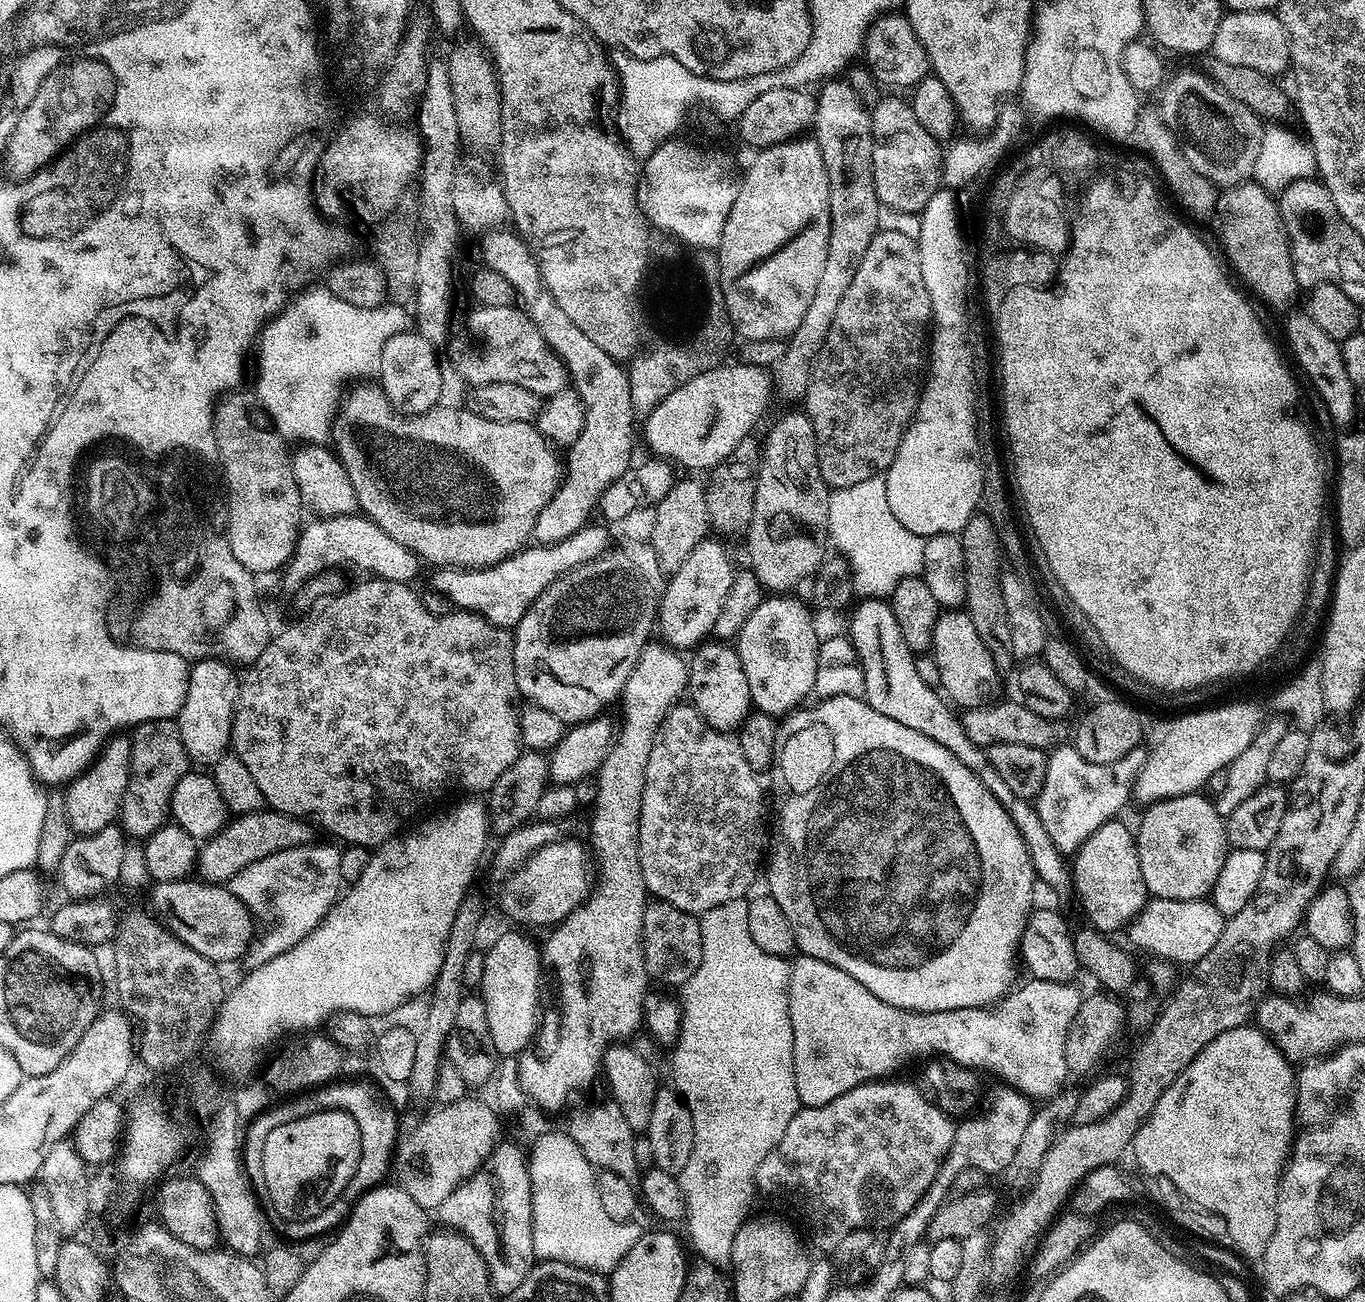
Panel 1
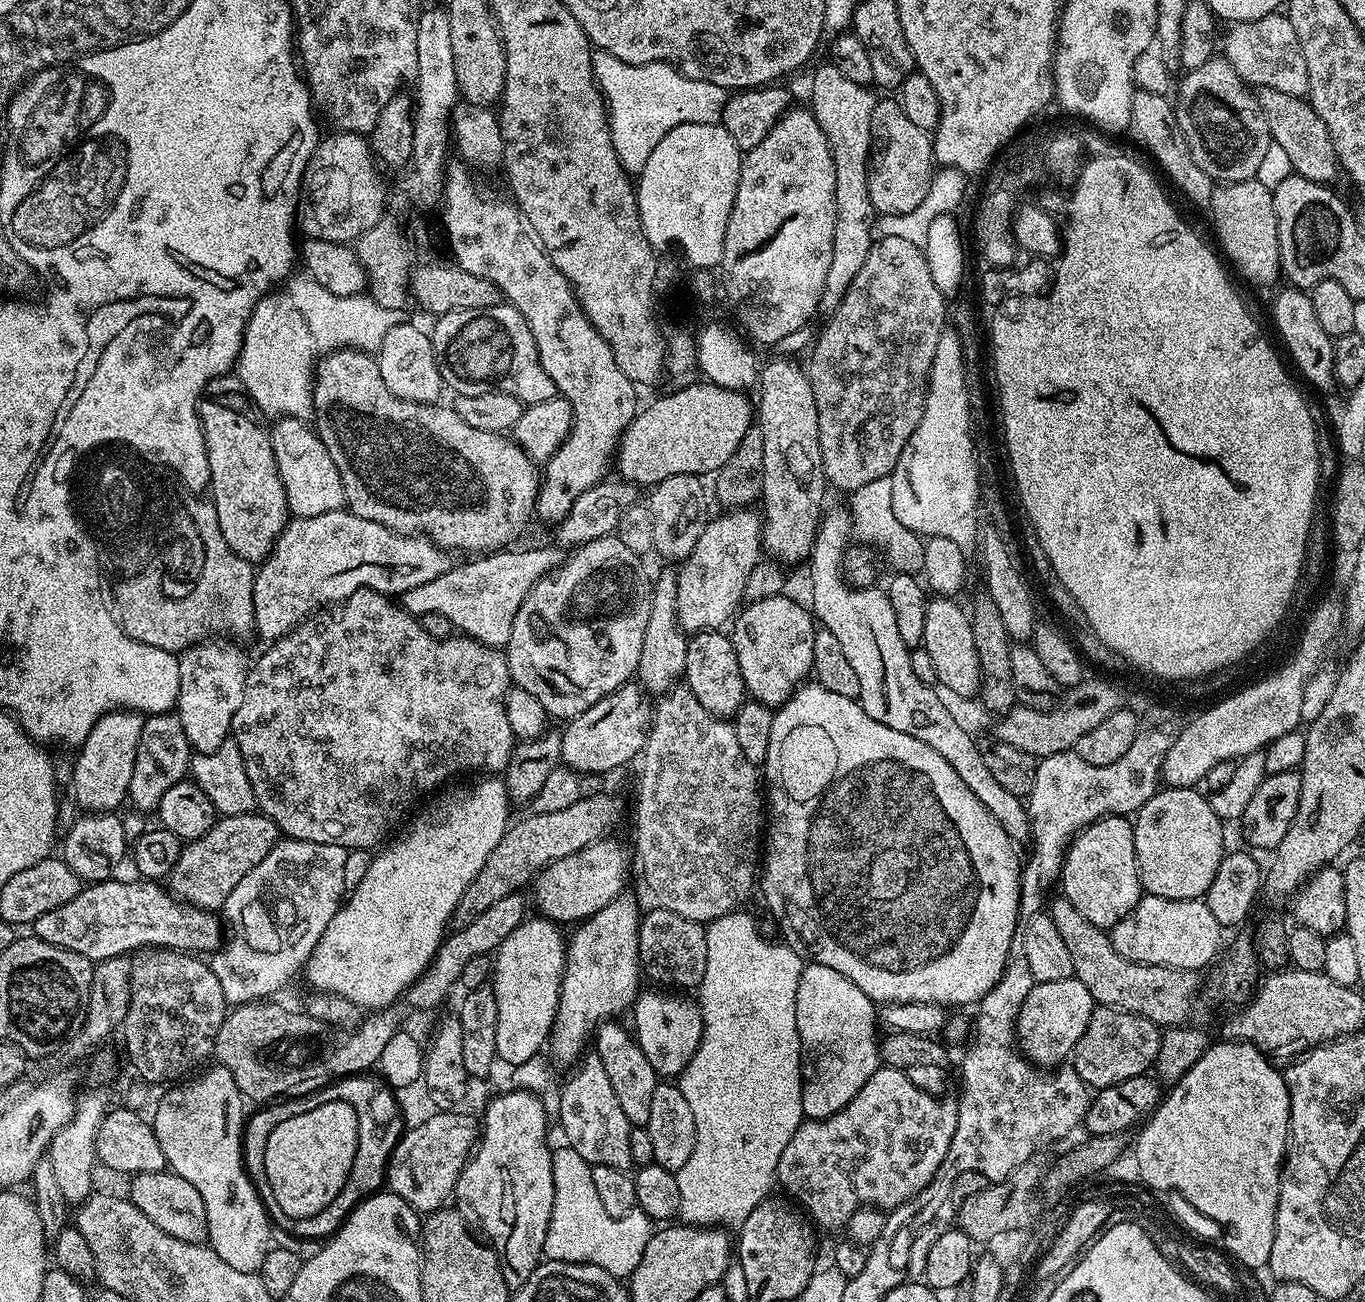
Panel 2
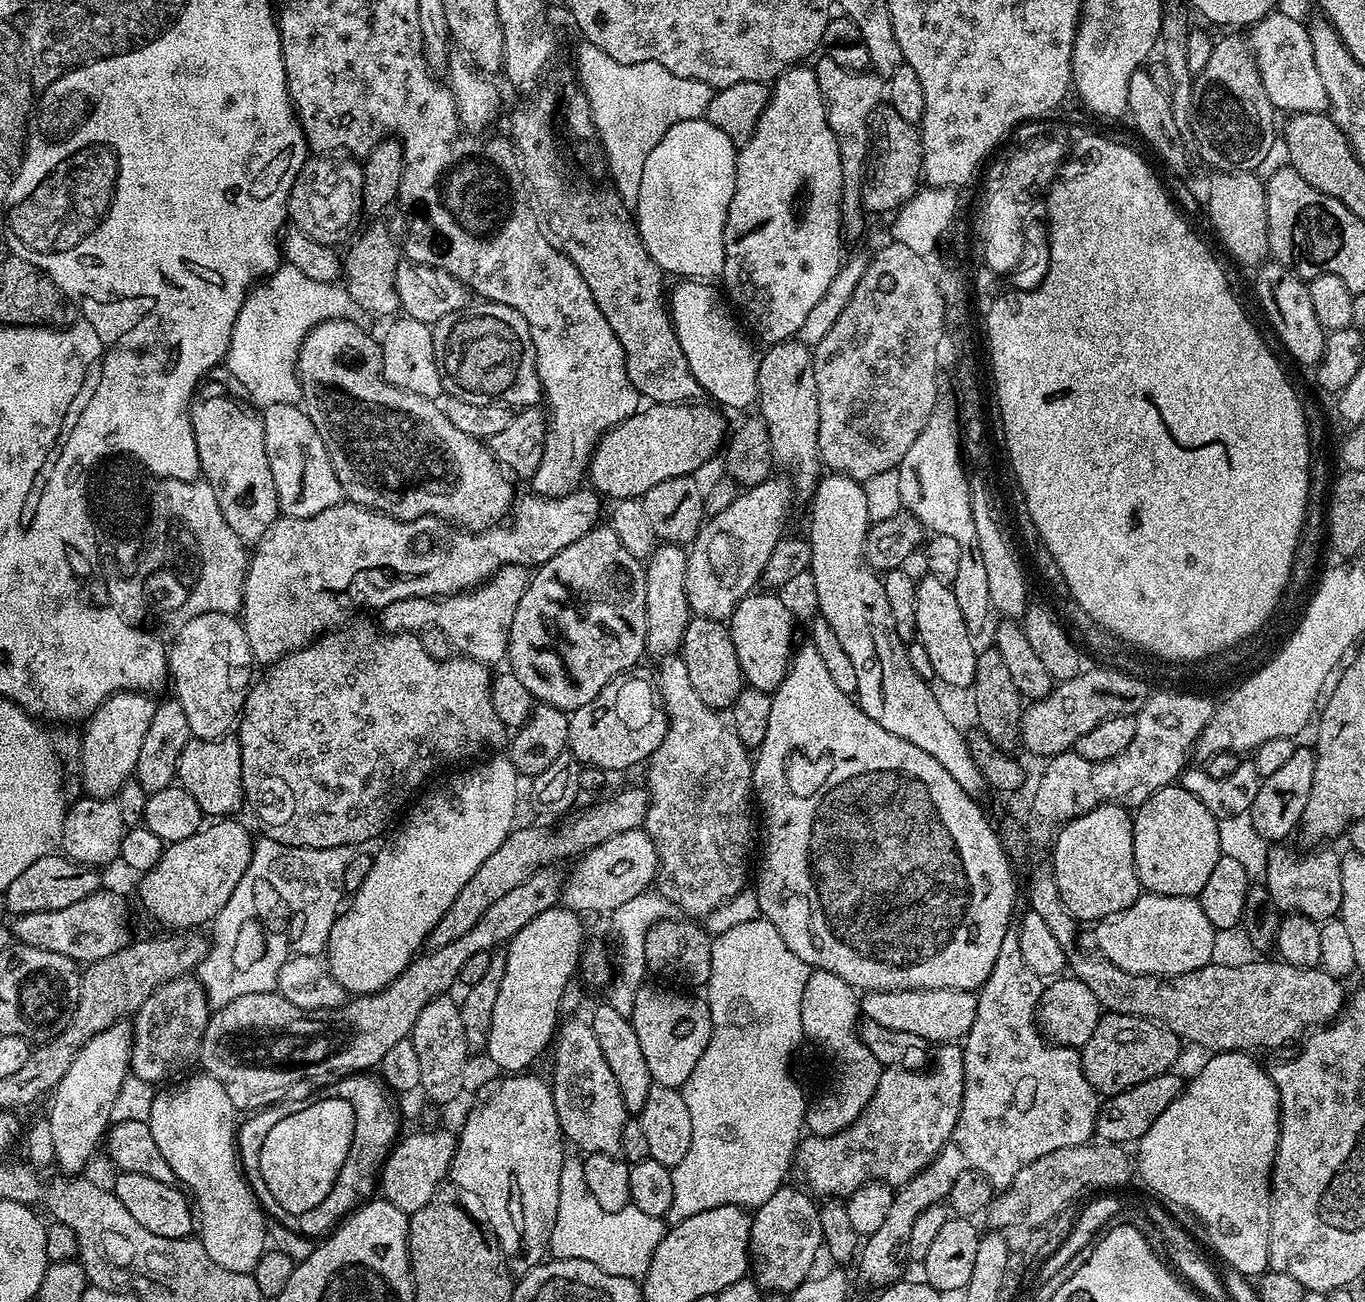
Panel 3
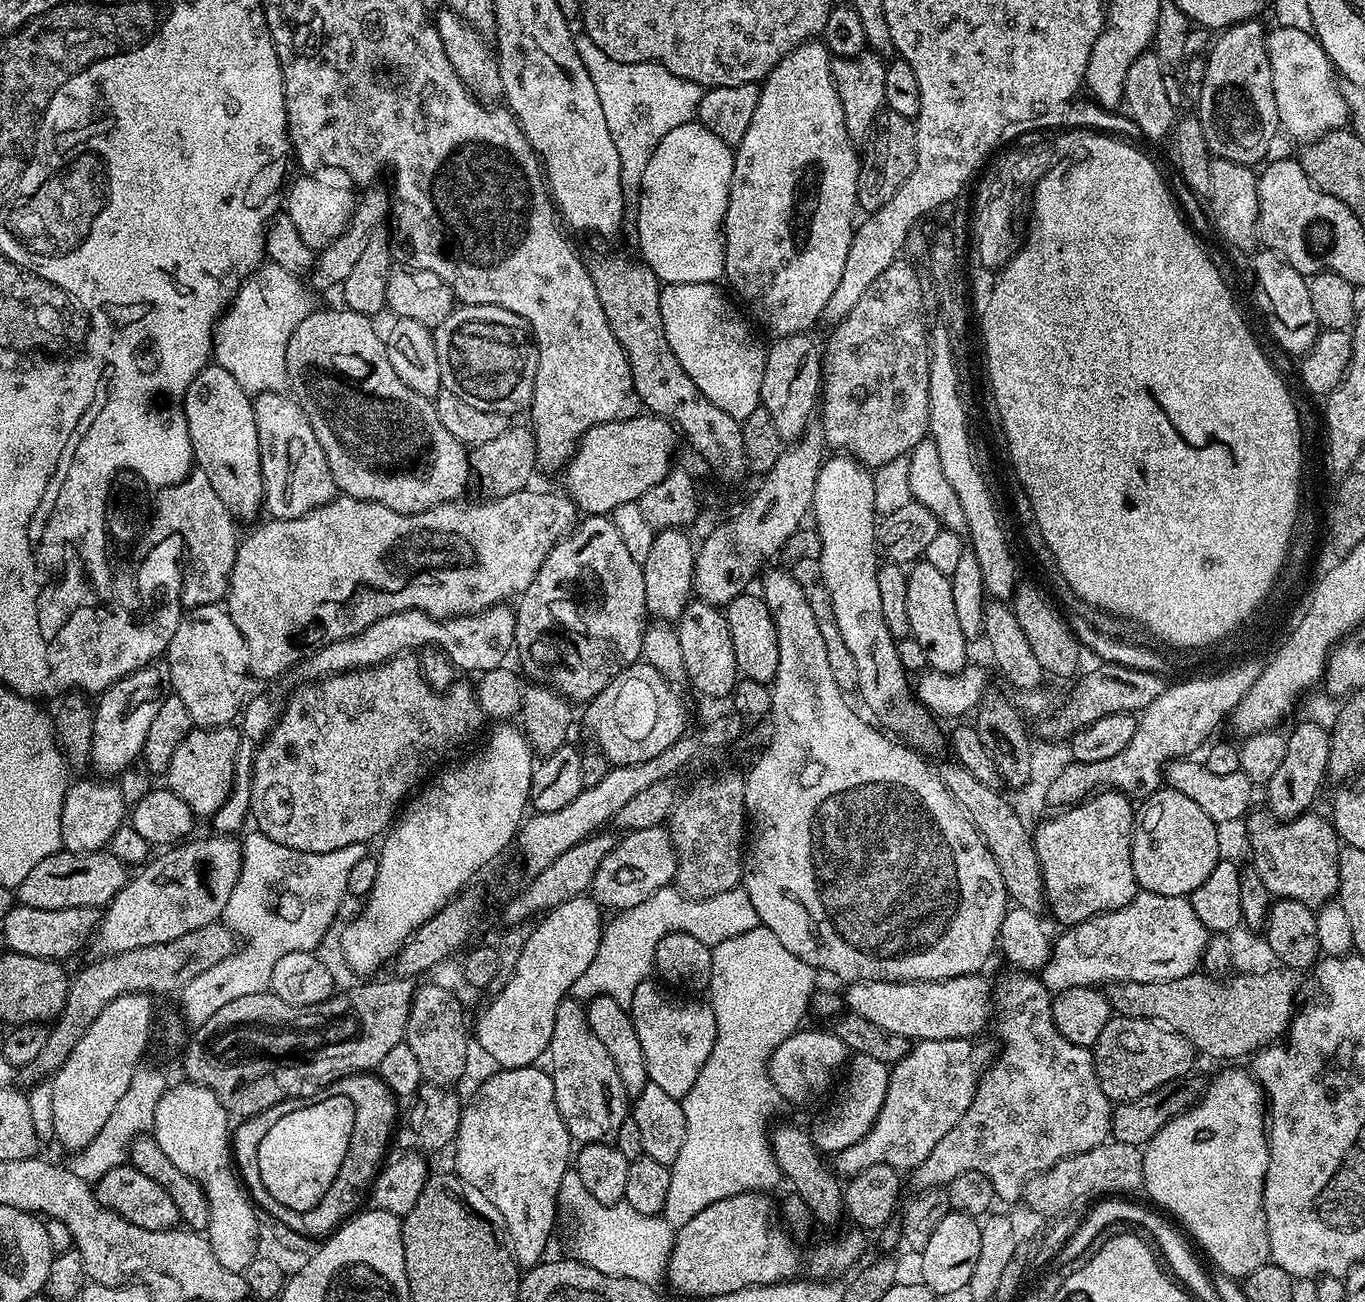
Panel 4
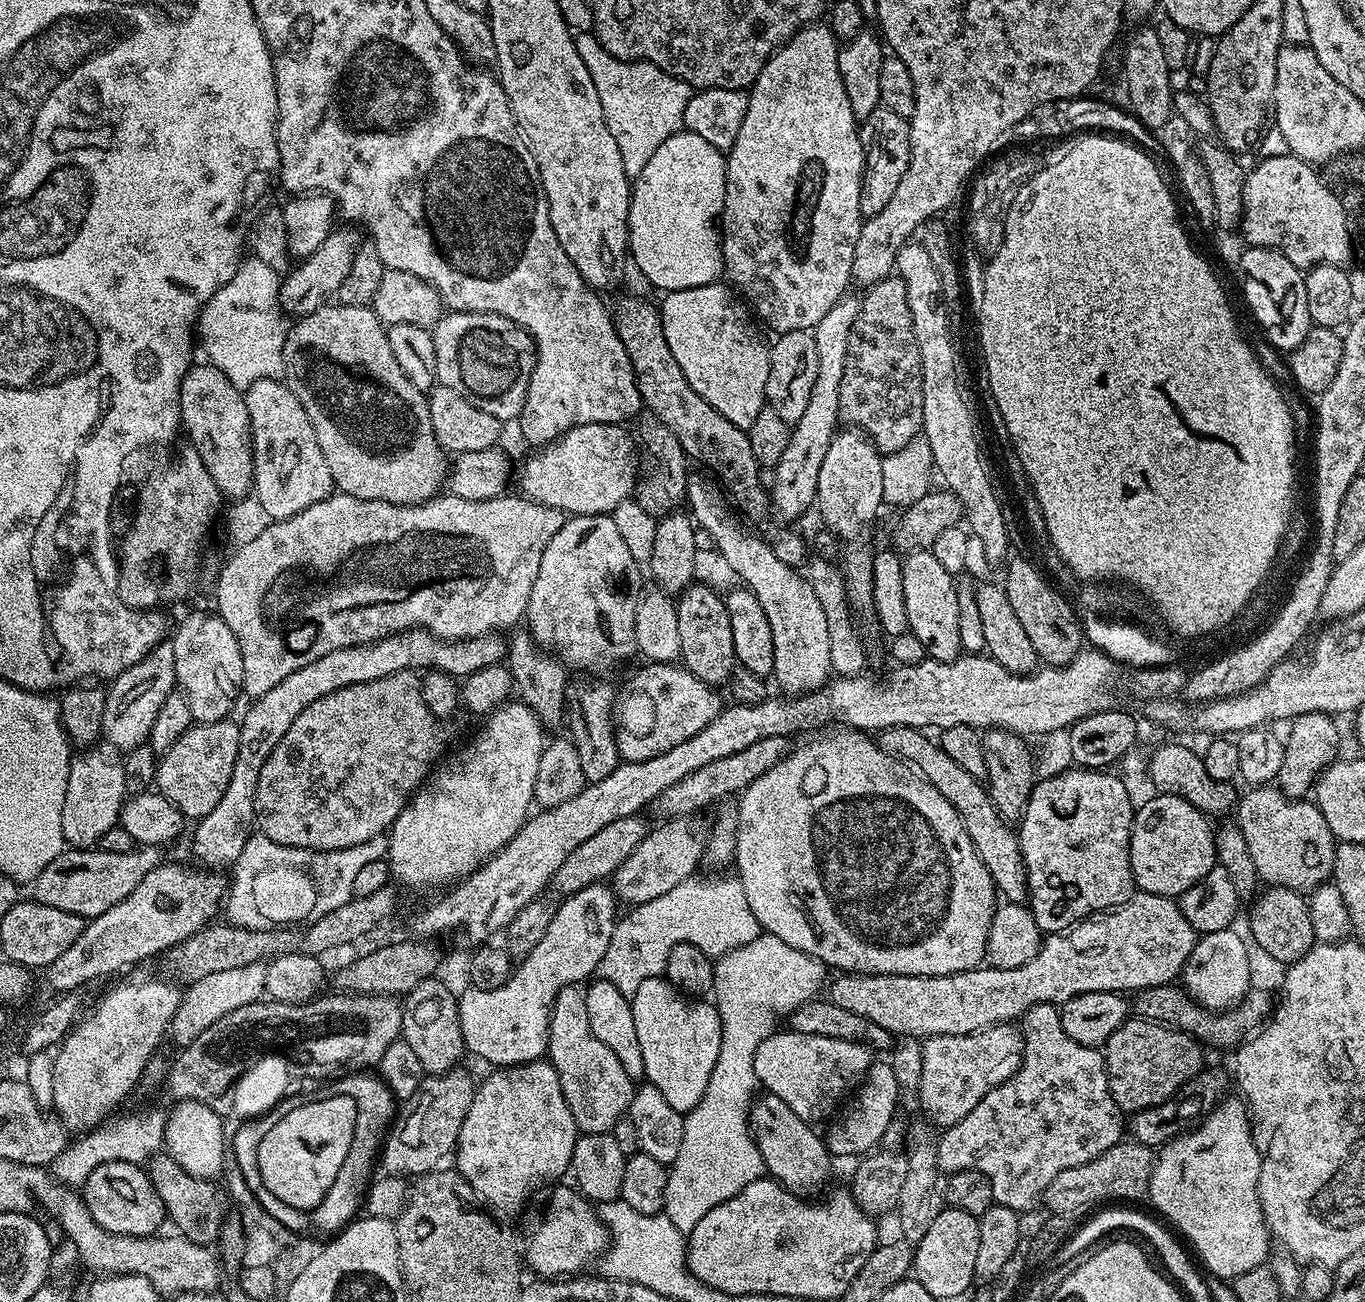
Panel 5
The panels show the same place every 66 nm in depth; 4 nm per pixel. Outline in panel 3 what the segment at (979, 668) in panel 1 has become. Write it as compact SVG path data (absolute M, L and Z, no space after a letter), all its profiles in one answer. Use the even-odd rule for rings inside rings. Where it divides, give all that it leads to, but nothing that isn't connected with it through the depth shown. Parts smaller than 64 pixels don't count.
M931 574L919 577L916 585L916 635L915 639L922 646L926 646L926 655L934 666L934 674L939 683L949 684L952 688L971 689L976 673L976 658L978 655L978 644L975 644L974 634L966 626L966 618L962 618L962 610L958 601L954 599L952 584L947 580L940 580Z

